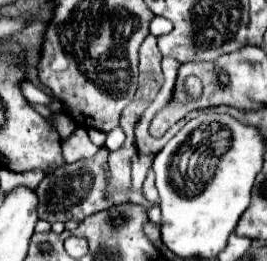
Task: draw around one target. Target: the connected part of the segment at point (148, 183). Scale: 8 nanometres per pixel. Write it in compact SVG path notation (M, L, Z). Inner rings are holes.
M152 169L149 170L142 187L145 198L151 203L159 203L159 194L155 186L155 175Z

